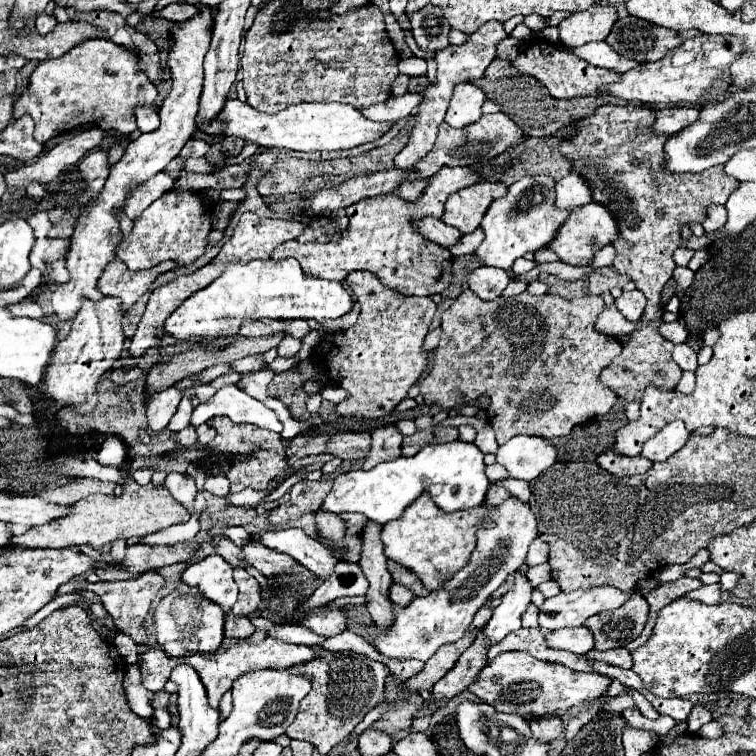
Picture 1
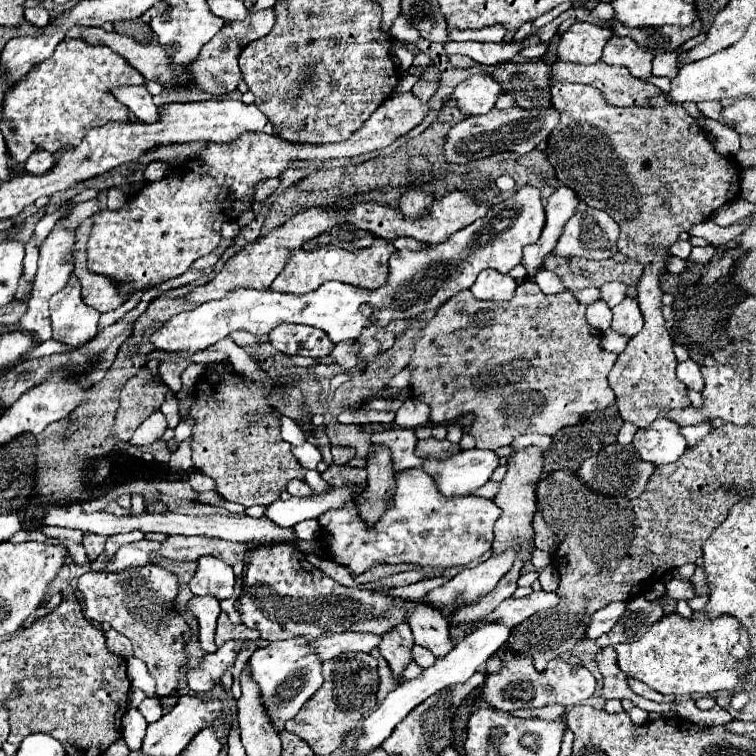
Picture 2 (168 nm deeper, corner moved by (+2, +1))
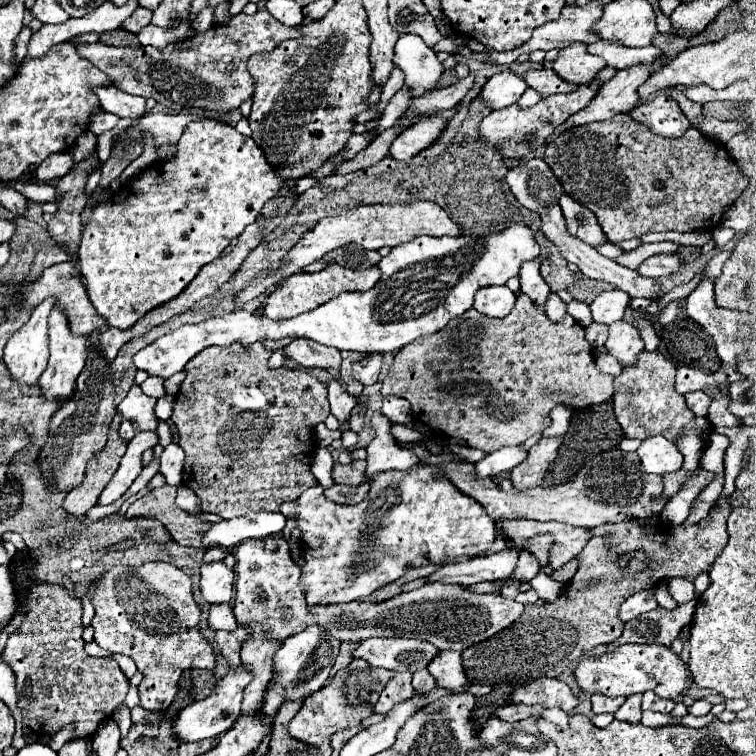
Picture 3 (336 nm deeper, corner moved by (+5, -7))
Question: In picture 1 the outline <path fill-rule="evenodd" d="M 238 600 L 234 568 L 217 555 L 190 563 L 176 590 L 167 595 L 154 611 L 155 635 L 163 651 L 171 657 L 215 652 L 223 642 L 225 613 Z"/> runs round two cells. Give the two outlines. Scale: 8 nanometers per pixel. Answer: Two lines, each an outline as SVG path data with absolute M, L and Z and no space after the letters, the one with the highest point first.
M217 555L190 563L182 575L184 585L199 589L202 598L218 604L223 613L231 611L238 600L234 568Z
M179 583L176 590L167 595L154 611L155 635L163 651L171 657L193 653L215 652L223 642L225 613L218 604L201 597L197 588Z

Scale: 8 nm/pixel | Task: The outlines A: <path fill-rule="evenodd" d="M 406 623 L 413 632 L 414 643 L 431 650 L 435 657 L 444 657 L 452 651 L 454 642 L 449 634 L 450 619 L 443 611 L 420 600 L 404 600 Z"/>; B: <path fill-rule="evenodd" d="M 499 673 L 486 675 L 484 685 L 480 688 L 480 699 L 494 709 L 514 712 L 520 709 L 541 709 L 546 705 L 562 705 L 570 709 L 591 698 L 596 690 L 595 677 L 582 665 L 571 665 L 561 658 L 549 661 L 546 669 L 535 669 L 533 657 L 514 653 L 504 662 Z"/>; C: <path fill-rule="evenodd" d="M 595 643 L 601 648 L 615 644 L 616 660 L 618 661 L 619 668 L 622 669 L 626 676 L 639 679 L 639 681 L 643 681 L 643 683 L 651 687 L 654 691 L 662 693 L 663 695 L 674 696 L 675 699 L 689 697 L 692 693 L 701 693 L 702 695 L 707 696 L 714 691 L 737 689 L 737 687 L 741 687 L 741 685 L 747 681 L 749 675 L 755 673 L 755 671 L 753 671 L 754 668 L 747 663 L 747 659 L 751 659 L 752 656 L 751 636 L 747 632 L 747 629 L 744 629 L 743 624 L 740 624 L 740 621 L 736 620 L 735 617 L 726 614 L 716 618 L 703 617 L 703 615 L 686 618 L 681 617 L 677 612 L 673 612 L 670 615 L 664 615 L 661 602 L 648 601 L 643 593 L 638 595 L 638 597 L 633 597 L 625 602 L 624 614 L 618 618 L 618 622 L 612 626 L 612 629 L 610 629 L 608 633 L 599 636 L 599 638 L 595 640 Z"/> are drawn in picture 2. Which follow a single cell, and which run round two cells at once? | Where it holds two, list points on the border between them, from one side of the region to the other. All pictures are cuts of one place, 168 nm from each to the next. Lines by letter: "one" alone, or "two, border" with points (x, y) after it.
A: one
B: one
C: two, border (664, 616), (657, 620), (638, 639), (615, 644)

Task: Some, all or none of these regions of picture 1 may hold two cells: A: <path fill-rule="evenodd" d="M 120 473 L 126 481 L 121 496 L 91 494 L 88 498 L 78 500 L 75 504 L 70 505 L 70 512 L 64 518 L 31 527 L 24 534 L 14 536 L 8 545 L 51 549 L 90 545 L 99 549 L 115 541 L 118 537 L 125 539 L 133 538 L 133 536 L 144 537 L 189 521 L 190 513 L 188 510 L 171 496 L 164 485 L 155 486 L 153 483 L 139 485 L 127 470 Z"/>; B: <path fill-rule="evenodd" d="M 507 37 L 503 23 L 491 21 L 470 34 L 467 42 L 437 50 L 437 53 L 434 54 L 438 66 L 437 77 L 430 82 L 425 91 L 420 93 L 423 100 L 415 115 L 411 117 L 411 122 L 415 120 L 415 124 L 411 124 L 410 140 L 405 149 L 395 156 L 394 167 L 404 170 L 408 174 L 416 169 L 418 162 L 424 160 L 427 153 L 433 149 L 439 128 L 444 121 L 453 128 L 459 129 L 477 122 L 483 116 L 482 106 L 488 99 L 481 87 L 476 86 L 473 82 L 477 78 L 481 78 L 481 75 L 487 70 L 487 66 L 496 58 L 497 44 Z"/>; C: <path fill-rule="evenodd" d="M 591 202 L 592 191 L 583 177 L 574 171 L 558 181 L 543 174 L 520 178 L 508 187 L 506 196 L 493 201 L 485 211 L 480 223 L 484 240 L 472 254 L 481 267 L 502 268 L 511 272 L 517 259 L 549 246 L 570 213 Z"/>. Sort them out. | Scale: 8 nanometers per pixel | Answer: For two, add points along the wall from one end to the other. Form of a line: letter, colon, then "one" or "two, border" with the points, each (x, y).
A: one
B: two, border (472, 82), (460, 82), (452, 90), (444, 113), (444, 120)
C: two, border (556, 181), (553, 187), (555, 193), (553, 203), (558, 208), (564, 209), (569, 213)

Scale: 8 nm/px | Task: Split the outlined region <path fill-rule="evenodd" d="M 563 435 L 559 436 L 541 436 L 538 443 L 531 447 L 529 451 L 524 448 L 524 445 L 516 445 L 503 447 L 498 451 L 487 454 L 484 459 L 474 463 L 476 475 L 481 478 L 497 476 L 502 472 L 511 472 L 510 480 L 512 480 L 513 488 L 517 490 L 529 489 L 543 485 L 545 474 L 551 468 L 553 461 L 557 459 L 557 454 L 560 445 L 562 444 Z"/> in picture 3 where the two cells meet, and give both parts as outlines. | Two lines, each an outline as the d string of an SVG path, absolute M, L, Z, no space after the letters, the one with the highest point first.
M563 435L541 436L538 443L529 450L528 458L511 471L510 480L517 490L529 489L543 485L545 474L557 459Z
M524 445L503 447L498 451L487 454L484 459L474 463L476 475L481 478L497 476L502 472L511 472L528 458L529 451Z

